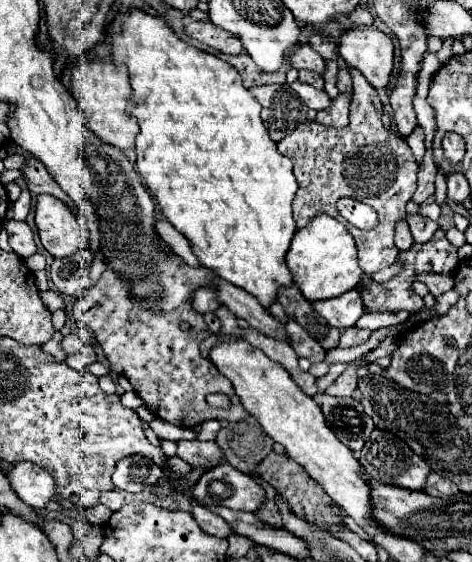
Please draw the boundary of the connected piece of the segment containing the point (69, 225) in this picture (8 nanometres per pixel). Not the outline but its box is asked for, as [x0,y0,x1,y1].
[34,194,88,258]

